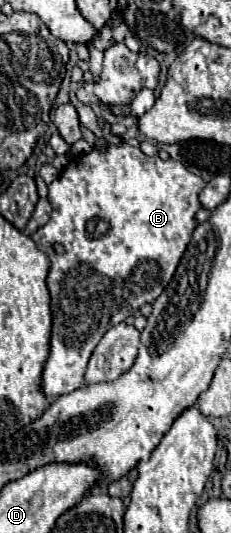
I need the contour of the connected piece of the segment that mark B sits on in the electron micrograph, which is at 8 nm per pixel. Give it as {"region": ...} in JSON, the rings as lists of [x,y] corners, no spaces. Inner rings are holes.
{"region":[[[109,141],[103,151],[93,147],[89,153],[73,157],[65,171],[49,185],[47,199],[53,205],[51,219],[31,233],[35,245],[51,259],[47,287],[51,293],[53,333],[51,353],[41,383],[47,397],[59,397],[79,389],[83,385],[87,361],[105,331],[125,321],[141,303],[155,303],[163,293],[197,227],[195,215],[201,209],[199,195],[203,185],[205,181],[191,173],[181,161],[163,161],[159,155],[147,157],[139,147],[127,143],[113,145]],[[55,243],[65,247],[65,255],[53,251]]]}

